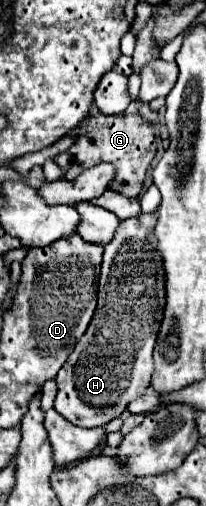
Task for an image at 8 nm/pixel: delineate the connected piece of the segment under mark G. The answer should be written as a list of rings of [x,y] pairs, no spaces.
[[[94,106],[90,110],[90,118],[86,118],[76,130],[78,134],[76,142],[70,146],[70,150],[62,152],[54,158],[54,162],[66,172],[66,180],[76,180],[80,172],[94,168],[102,162],[112,162],[114,166],[114,180],[110,184],[110,190],[120,192],[128,198],[138,198],[144,182],[144,174],[156,154],[156,140],[154,130],[148,126],[148,122],[140,116],[104,116]]]

